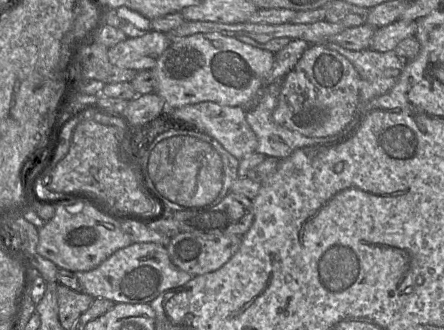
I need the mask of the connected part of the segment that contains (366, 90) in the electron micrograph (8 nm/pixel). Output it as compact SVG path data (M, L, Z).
M335 43L327 46L348 59L359 73L361 77L359 103L363 103L364 106L394 87L408 61L400 58L394 50L379 52L368 48L350 51Z

